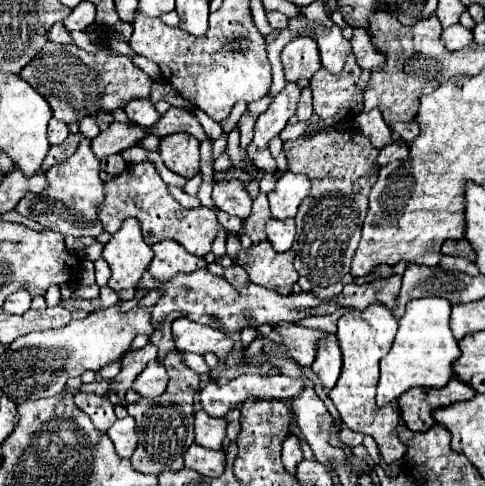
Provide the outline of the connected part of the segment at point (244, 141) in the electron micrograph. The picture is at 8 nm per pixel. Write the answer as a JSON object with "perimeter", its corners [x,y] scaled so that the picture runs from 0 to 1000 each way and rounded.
{"perimeter":[[[505,230],[493,247],[493,272],[497,272],[497,305],[509,305],[518,284],[522,284],[522,263],[526,263],[526,247],[530,239],[522,239],[518,230]]]}

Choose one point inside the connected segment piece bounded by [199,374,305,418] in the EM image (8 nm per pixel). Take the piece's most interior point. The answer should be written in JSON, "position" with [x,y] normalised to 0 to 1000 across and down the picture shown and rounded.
{"position":[445,823]}

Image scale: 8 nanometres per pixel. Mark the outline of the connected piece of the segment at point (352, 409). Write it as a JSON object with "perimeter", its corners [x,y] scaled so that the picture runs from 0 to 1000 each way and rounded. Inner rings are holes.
{"perimeter":[[[786,626],[761,630],[748,642],[724,638],[711,642],[699,654],[699,679],[695,695],[707,720],[707,761],[691,790],[691,798],[678,807],[678,819],[695,835],[695,848],[703,852],[703,868],[740,893],[761,893],[777,909],[781,934],[798,955],[810,955],[827,947],[839,930],[839,922],[819,901],[819,872],[823,872],[823,844],[819,835],[802,831],[790,840],[777,840],[773,831],[773,802],[781,786],[781,741],[806,720],[810,695],[819,683],[819,658],[810,654],[806,638],[790,634]]]}

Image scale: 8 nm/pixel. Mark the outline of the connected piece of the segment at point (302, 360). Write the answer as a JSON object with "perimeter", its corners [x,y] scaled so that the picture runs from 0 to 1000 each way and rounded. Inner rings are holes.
{"perimeter":[[[584,663],[563,671],[579,691],[579,720],[584,733],[608,741],[616,753],[637,753],[649,741],[654,700],[666,691],[662,679],[625,675],[616,667]]]}

